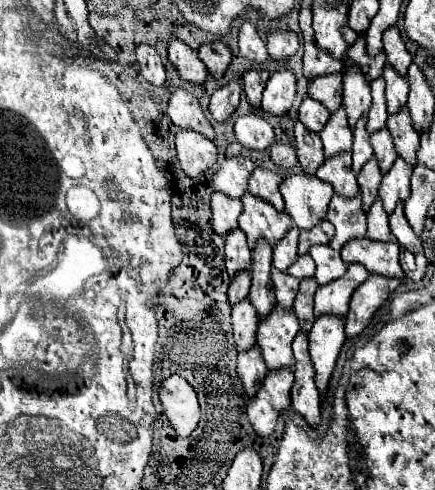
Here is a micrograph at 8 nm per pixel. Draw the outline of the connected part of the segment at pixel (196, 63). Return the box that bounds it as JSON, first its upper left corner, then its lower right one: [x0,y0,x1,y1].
[169,37,207,83]

